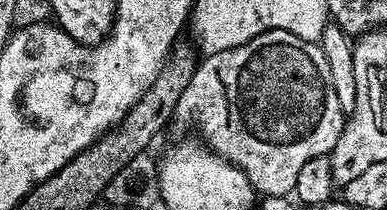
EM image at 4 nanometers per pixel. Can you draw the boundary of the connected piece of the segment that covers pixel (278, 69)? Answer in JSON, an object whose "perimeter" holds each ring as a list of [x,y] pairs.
{"perimeter":[[[265,30],[252,40],[224,52],[207,54],[194,68],[188,88],[178,97],[173,112],[175,119],[198,126],[201,141],[233,166],[238,166],[252,184],[254,191],[262,190],[265,178],[293,180],[300,168],[316,156],[327,156],[340,140],[347,115],[336,100],[326,69],[326,57],[318,42],[309,42],[292,32]]]}

